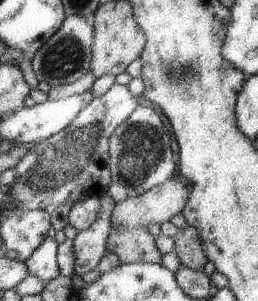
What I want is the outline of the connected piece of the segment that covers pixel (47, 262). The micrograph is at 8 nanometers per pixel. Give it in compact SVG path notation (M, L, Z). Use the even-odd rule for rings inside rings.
M47 237L31 253L31 257L24 262L30 275L35 275L48 283L60 275L57 260L58 245L54 238Z

